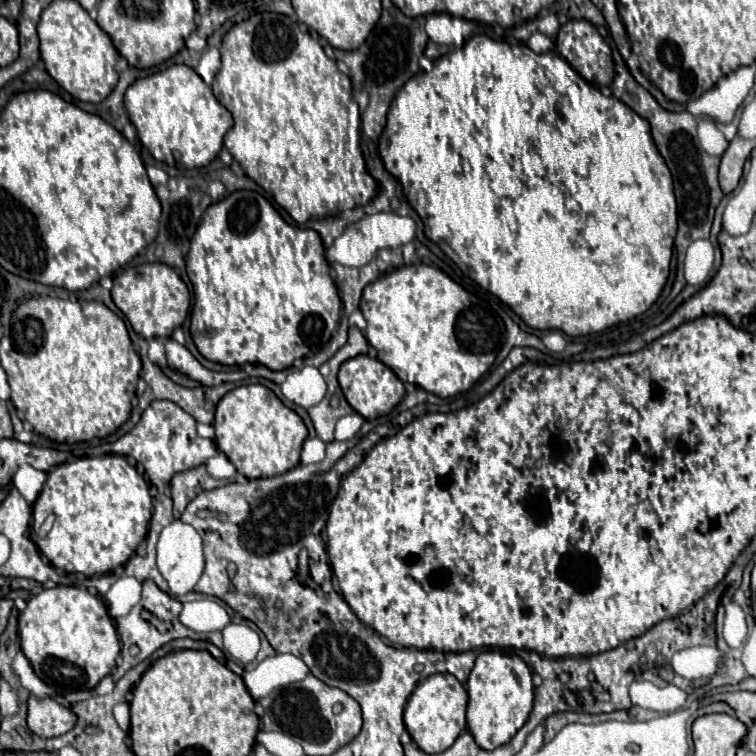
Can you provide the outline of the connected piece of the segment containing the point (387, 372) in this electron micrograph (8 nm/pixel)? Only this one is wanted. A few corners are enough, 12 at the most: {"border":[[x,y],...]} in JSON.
{"border":[[378,358],[346,360],[338,380],[366,420],[388,414],[406,394]]}

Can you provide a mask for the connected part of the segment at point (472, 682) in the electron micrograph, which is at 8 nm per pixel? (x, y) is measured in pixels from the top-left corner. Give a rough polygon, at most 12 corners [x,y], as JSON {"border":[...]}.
{"border":[[478,654],[466,682],[468,730],[506,744],[534,704],[518,654]]}

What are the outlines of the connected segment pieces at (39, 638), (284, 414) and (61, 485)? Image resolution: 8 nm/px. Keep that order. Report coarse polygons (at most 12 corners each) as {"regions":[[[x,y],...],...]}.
{"regions":[[[86,588],[18,616],[22,652],[58,692],[94,688],[120,640]],[[262,384],[216,404],[214,442],[248,480],[300,464],[302,418]],[[122,456],[58,464],[34,502],[52,566],[128,562],[152,496]]]}

